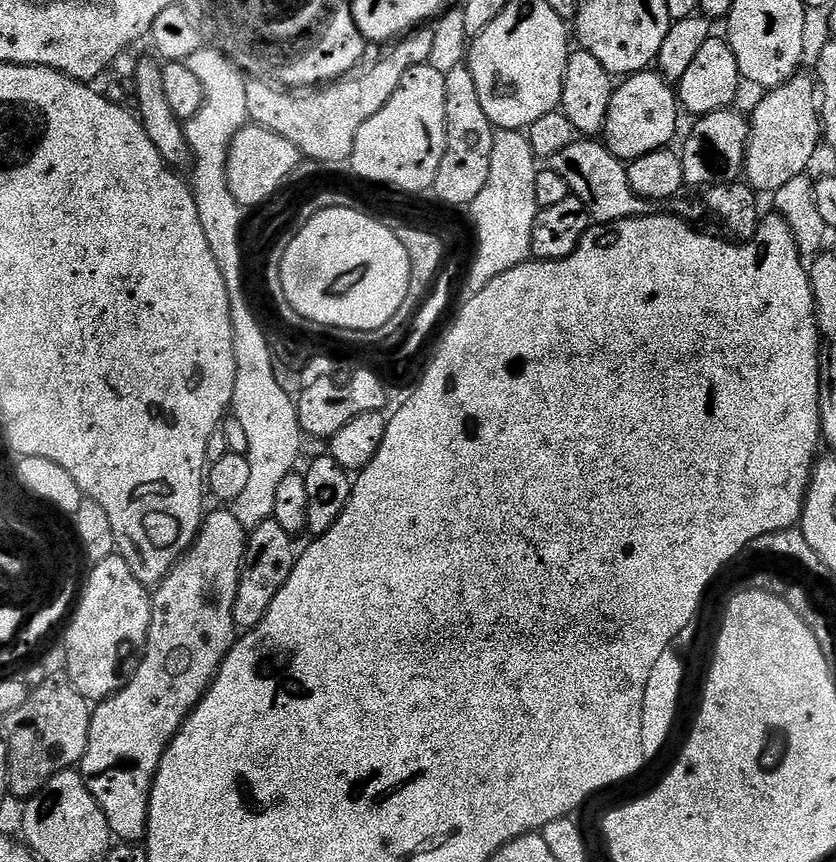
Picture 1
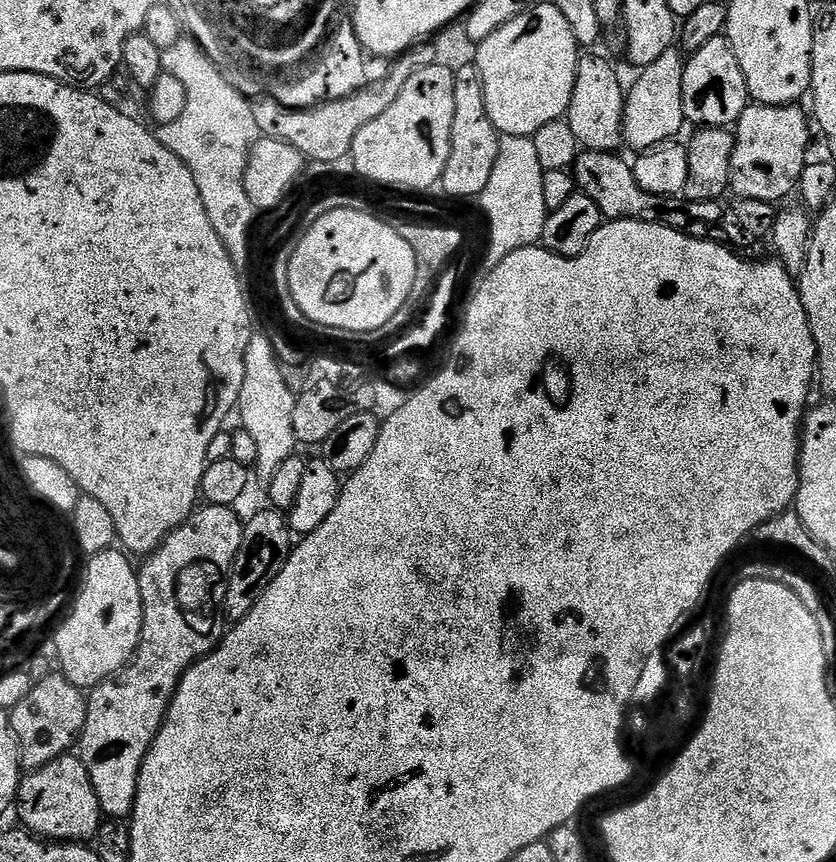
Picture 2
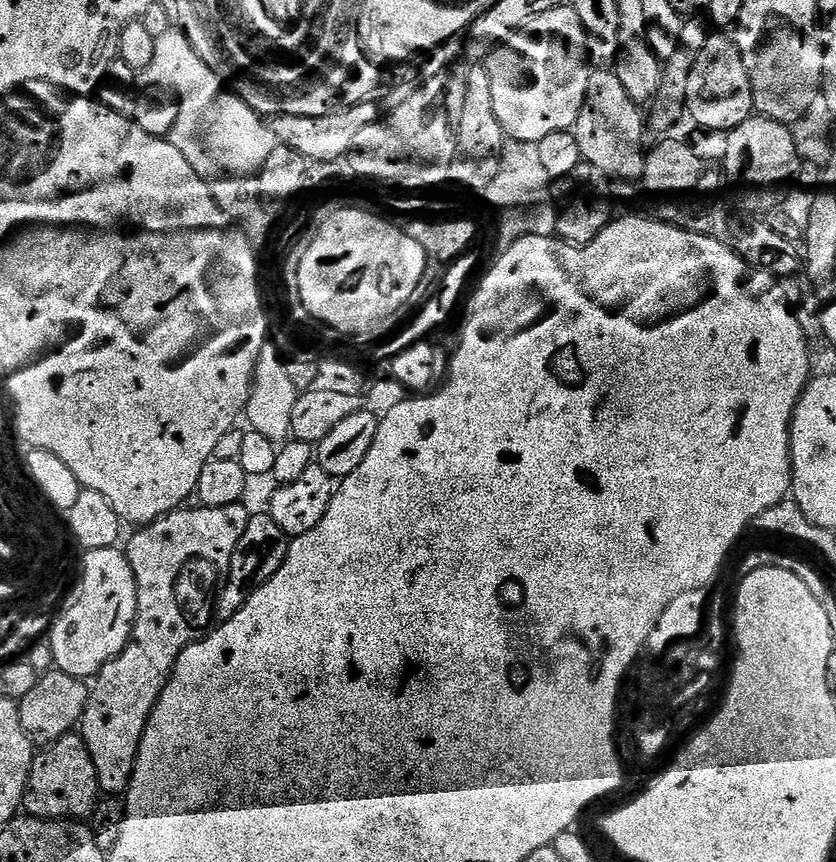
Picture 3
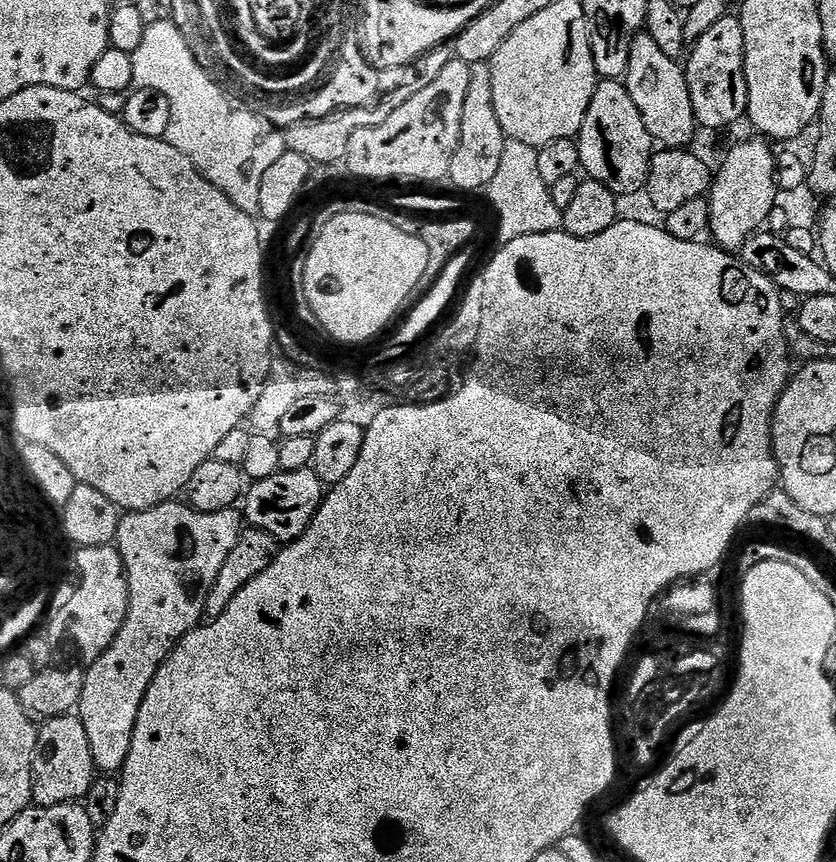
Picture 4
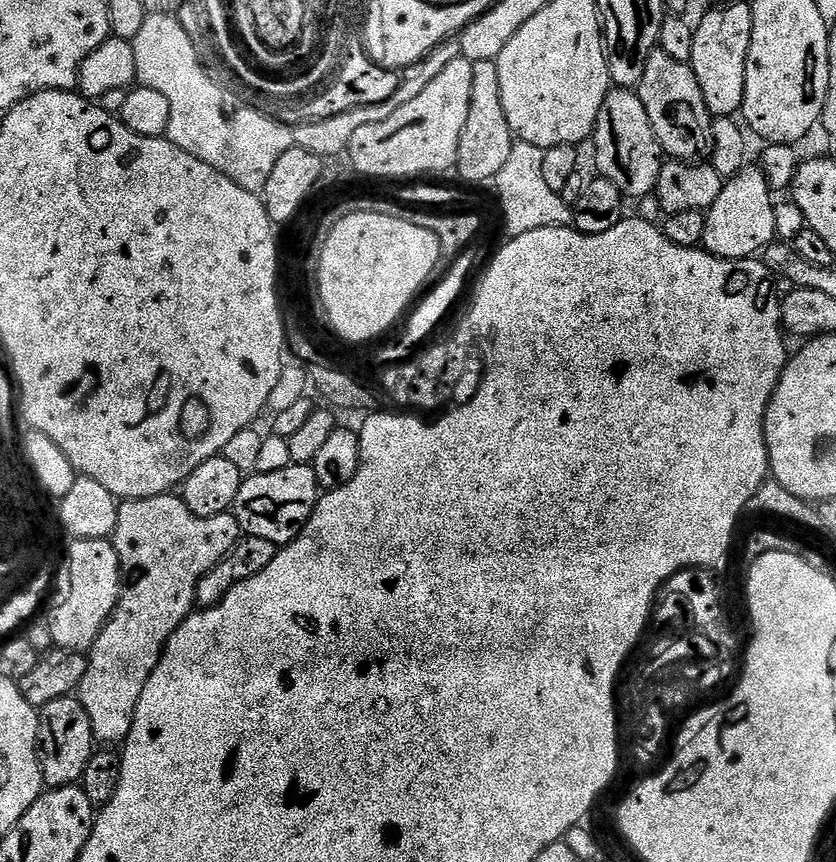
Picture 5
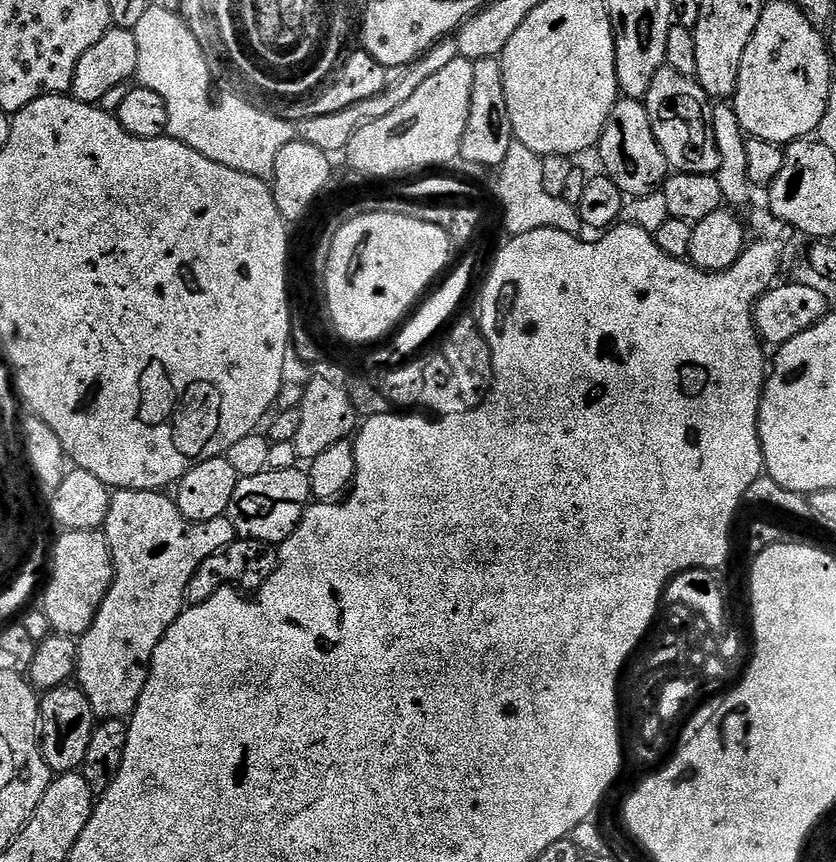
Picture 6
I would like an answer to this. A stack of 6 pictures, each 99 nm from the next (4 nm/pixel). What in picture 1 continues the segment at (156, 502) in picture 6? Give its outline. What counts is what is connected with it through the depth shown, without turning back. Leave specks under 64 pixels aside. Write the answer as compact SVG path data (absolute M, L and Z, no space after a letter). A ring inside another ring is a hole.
M230 510L209 511L205 515L196 540L151 593L150 630L148 639L142 645L144 657L136 673L129 680L127 677L120 691L99 701L92 708L90 738L86 742L86 754L79 762L78 771L86 782L86 790L94 794L94 802L102 806L102 814L106 814L106 822L117 841L140 842L145 839L148 831L148 792L152 789L152 780L156 777L162 754L184 724L188 713L207 692L226 654L238 639L233 612L234 598L238 594L240 567L247 540L248 532Z

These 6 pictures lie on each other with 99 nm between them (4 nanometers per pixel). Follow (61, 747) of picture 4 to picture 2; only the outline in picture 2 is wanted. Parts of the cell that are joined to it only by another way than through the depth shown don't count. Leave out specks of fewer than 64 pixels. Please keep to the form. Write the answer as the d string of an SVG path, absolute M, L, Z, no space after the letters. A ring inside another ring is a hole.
M65 754L46 766L29 771L16 791L15 811L20 811L19 823L33 837L49 842L88 842L95 837L102 823L98 794L86 774L79 755Z

